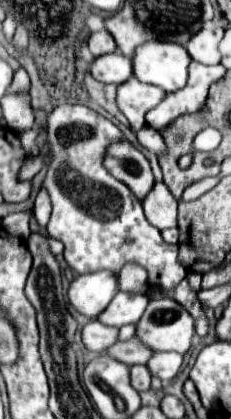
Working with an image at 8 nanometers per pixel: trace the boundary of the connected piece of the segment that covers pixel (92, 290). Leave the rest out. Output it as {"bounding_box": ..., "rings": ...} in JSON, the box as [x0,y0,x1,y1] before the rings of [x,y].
{"bounding_box":[69,271,119,317],"rings":[[[95,271],[87,275],[79,275],[69,287],[71,305],[87,315],[97,317],[111,303],[115,293],[119,293],[119,275],[111,271]]]}

